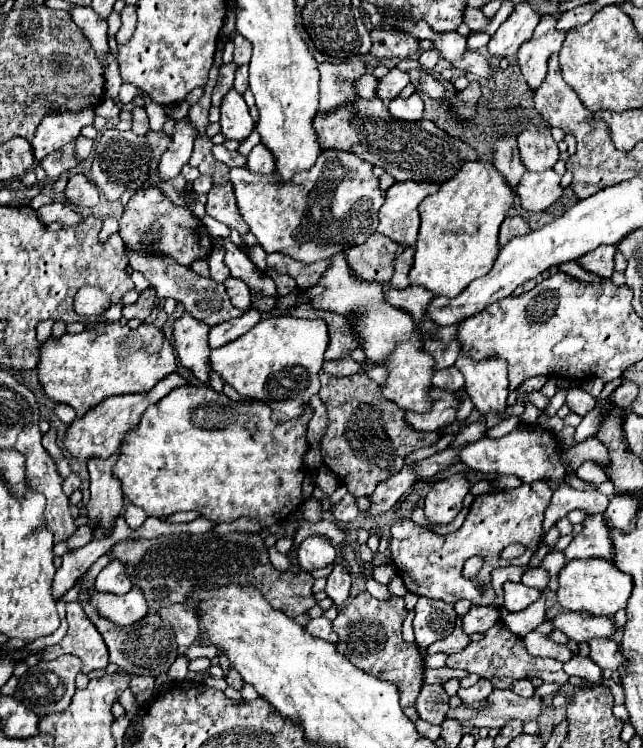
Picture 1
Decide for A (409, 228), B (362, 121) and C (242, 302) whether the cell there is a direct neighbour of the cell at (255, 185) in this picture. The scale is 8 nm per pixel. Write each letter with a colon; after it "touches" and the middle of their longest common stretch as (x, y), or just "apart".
A: touches (379, 211)
B: touches (351, 152)
C: apart

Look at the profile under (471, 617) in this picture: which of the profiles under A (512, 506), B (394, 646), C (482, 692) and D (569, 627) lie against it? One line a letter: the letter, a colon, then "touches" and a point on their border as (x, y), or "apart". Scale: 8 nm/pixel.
A: touches (482, 605)
B: apart
C: apart
D: apart

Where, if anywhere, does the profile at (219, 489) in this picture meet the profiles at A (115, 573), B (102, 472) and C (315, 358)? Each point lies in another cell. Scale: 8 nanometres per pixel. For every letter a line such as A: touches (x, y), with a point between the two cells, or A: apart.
A: apart
B: touches (118, 478)
C: touches (272, 410)

